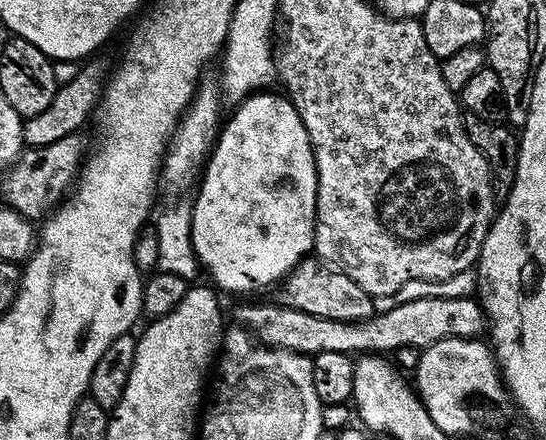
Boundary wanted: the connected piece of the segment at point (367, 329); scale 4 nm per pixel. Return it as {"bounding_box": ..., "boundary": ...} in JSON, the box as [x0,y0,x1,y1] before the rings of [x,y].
{"bounding_box":[232,296,486,355],"boundary":[[[475,296],[412,299],[364,321],[318,318],[316,315],[277,303],[240,305],[233,311],[232,317],[237,326],[247,329],[261,344],[305,355],[326,351],[338,351],[349,355],[392,355],[400,347],[416,347],[422,351],[427,345],[433,345],[442,339],[479,338],[480,332],[483,334],[486,329],[484,309]]]}

